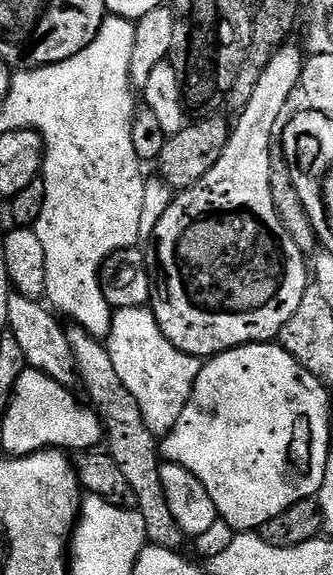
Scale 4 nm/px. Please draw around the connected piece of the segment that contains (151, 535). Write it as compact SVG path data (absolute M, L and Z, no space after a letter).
M73 325L67 333L79 385L84 385L89 398L87 401L104 424L107 453L112 455L114 464L122 468L130 488L134 488L135 509L146 522L147 541L163 549L179 551L180 545L186 542L186 535L182 528L178 528L178 523L170 513L170 507L166 505L166 492L162 489L160 475L162 450L158 445L157 435L152 434L150 428L146 428L146 420L142 420L142 408L138 408L138 400L130 396L118 372L114 372L114 360L110 360L107 345L101 339L90 336L78 325Z

